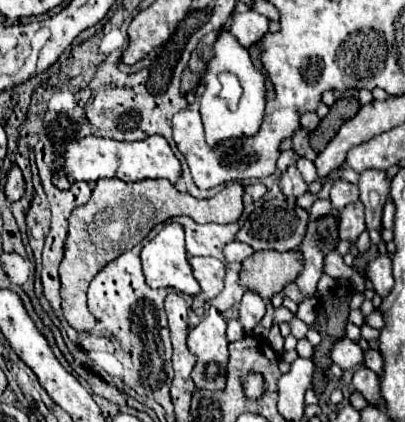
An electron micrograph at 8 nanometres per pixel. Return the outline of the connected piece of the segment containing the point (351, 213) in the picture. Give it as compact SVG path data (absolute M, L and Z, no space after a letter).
M362 201L346 205L344 209L338 211L338 217L340 217L340 227L338 227L340 229L340 239L346 239L346 241L354 243L358 239L358 235L366 229Z

